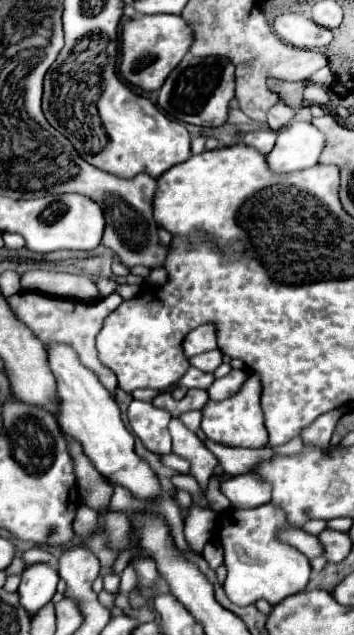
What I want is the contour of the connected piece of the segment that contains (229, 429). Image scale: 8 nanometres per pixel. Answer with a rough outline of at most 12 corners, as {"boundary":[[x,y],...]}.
{"boundary":[[260,380],[226,400],[208,400],[208,440],[262,448],[268,442]]}

